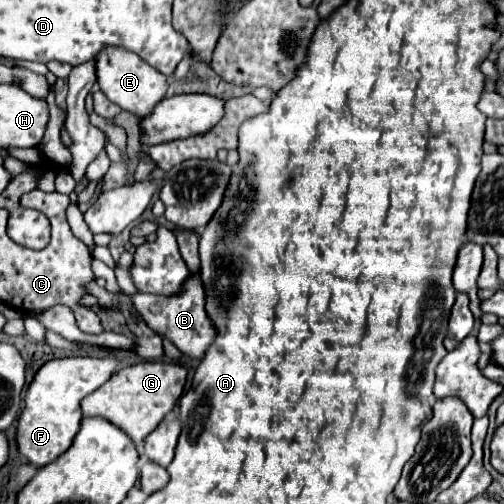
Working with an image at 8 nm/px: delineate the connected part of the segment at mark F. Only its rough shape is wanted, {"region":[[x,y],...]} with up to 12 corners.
{"region":[[119,358],[49,360],[19,416],[17,448],[35,466],[79,432],[81,400]]}

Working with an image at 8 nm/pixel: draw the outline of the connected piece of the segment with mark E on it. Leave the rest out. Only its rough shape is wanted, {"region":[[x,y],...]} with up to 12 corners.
{"region":[[109,46],[97,60],[101,92],[145,118],[167,78],[137,54]]}

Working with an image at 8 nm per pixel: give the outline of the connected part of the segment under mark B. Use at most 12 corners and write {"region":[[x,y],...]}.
{"region":[[197,274],[177,296],[135,292],[153,332],[201,360],[217,336]]}

